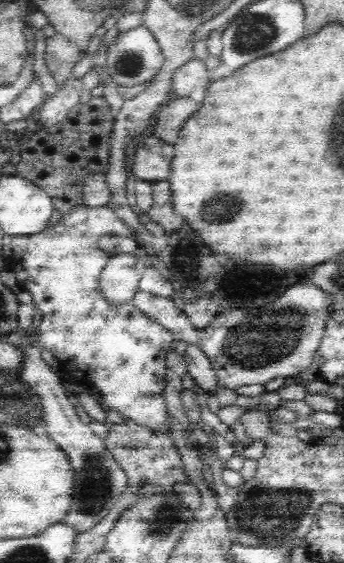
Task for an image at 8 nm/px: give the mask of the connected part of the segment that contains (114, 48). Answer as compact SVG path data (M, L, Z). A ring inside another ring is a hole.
M142 19L136 28L120 33L113 44L107 48L106 53L103 64L108 74L112 76L112 80L120 88L124 87L125 91L130 86L140 86L140 84L151 82L163 66L163 52L160 50L160 45Z

